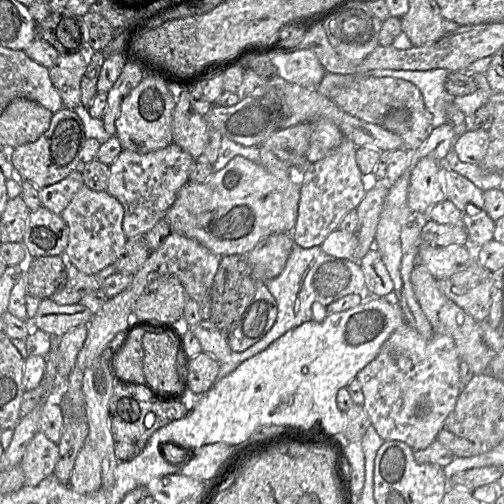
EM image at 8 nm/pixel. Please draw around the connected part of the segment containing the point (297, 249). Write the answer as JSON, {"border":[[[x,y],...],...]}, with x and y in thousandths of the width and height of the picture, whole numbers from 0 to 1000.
{"border":[[[583,482],[562,538],[540,556],[524,560],[544,587],[552,619],[540,651],[512,679],[480,698],[464,698],[437,718],[429,756],[464,736],[480,718],[526,694],[569,657],[615,635],[639,637],[649,627],[649,609],[673,593],[718,579],[724,552],[714,524],[704,514],[679,514],[647,504],[637,488],[601,492]]]}

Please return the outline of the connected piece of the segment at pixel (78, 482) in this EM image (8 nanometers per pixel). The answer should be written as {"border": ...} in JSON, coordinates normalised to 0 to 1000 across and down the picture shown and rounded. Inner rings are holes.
{"border":[[[177,875],[151,907],[135,962],[163,982],[188,978],[202,966],[200,913],[190,889]]]}

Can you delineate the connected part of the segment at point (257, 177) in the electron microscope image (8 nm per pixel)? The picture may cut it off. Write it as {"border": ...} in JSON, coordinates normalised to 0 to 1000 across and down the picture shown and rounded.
{"border":[[[478,308],[460,313],[440,335],[425,339],[403,363],[371,359],[325,429],[339,460],[387,474],[433,508],[494,502],[524,470],[542,462],[579,462],[591,427],[595,371],[589,349],[556,355],[528,333]]]}

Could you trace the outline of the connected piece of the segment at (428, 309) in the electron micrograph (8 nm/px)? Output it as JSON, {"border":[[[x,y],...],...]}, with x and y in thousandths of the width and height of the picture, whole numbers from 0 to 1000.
{"border":[[[831,520],[815,542],[815,562],[825,593],[853,639],[861,663],[889,665],[899,671],[913,714],[929,722],[940,744],[968,738],[970,720],[982,702],[964,687],[954,669],[952,641],[889,593],[871,573],[869,554]]]}

